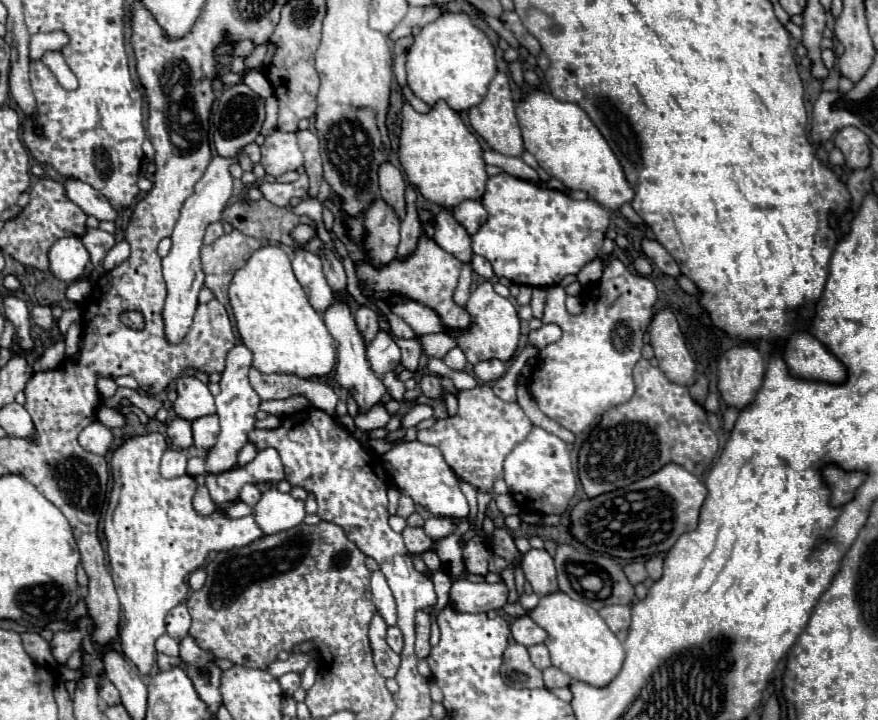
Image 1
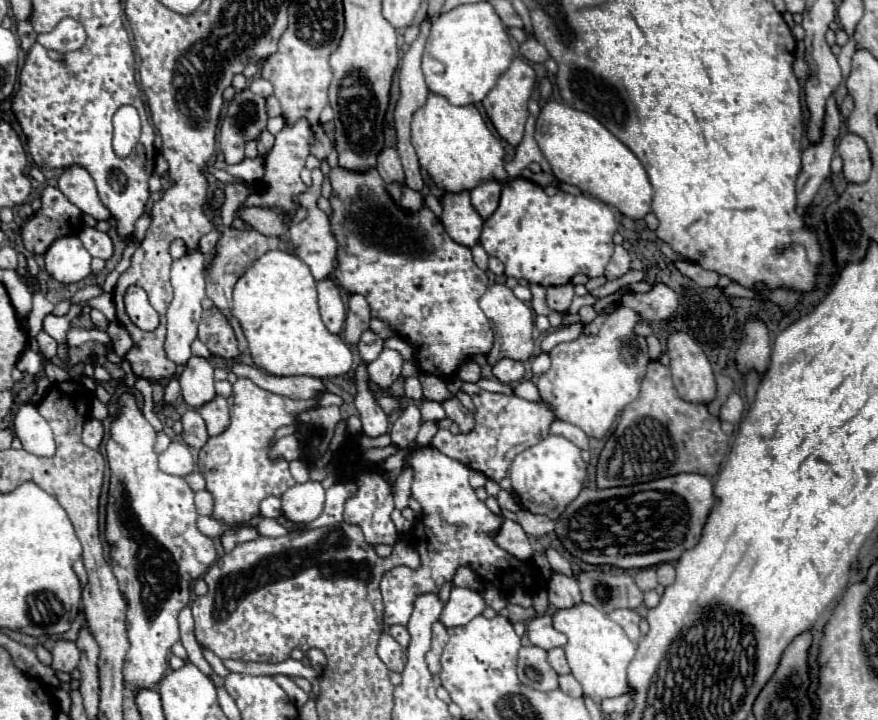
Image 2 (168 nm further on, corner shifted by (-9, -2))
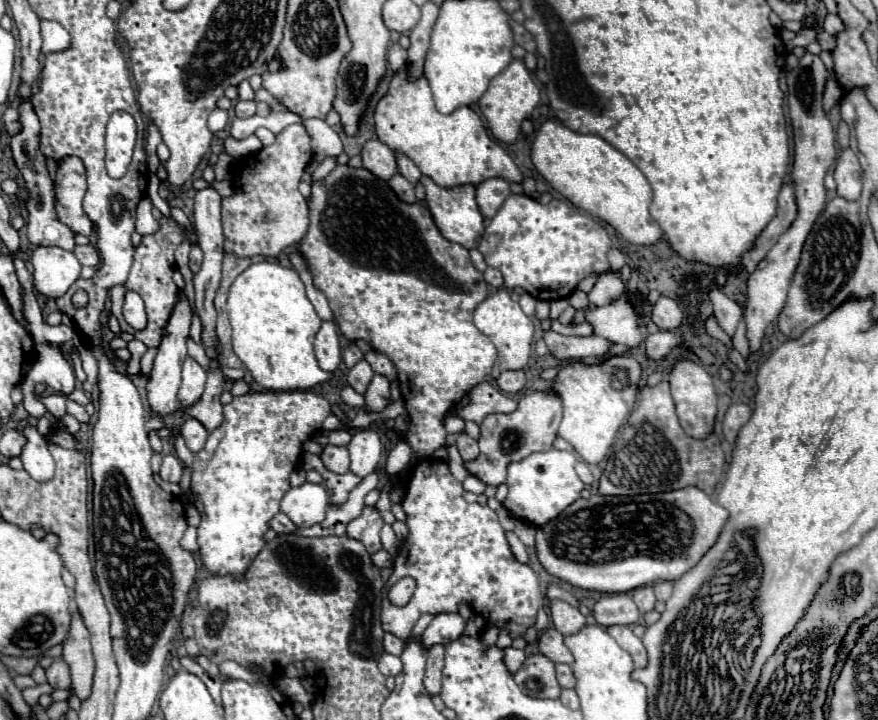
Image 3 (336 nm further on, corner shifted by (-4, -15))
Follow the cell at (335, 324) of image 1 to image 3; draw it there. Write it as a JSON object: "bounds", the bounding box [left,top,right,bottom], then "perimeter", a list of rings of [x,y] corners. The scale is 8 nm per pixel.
{"bounds":[347,429,381,477],"perimeter":[[[373,429],[355,431],[347,449],[351,453],[351,471],[355,475],[367,477],[375,471],[381,459],[381,441]]]}

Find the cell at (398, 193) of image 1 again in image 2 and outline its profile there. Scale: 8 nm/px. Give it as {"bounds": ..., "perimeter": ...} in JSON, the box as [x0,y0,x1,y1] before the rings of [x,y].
{"bounds":[376,148,404,182],"perimeter":[[[384,148],[378,154],[376,170],[380,172],[384,182],[404,182],[404,170],[402,170],[400,156],[398,156],[396,148]]]}

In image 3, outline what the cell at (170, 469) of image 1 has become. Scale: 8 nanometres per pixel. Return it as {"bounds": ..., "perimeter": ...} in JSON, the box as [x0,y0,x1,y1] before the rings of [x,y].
{"bounds":[159,455,183,483],"perimeter":[[[165,455],[163,463],[161,463],[159,477],[163,481],[169,481],[169,483],[179,483],[181,475],[183,475],[183,463],[179,461],[179,457],[177,455]]]}

